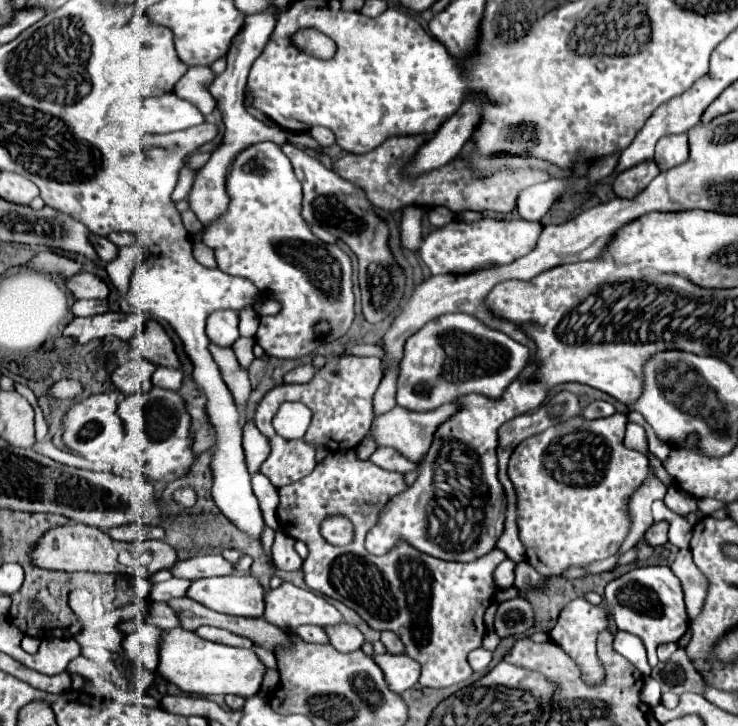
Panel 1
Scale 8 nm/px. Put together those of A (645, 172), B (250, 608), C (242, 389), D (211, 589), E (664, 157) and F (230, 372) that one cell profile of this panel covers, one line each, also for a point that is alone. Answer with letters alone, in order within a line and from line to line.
A
B D
C F
E

